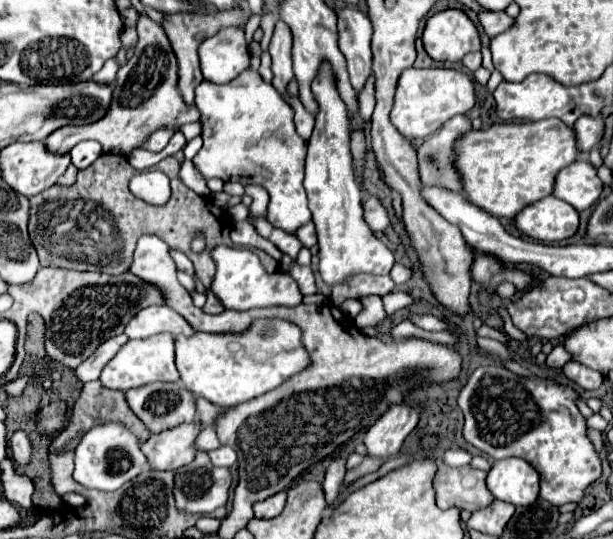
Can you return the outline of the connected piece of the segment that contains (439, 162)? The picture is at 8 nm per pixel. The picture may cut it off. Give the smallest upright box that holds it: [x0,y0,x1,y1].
[418,115,470,191]

